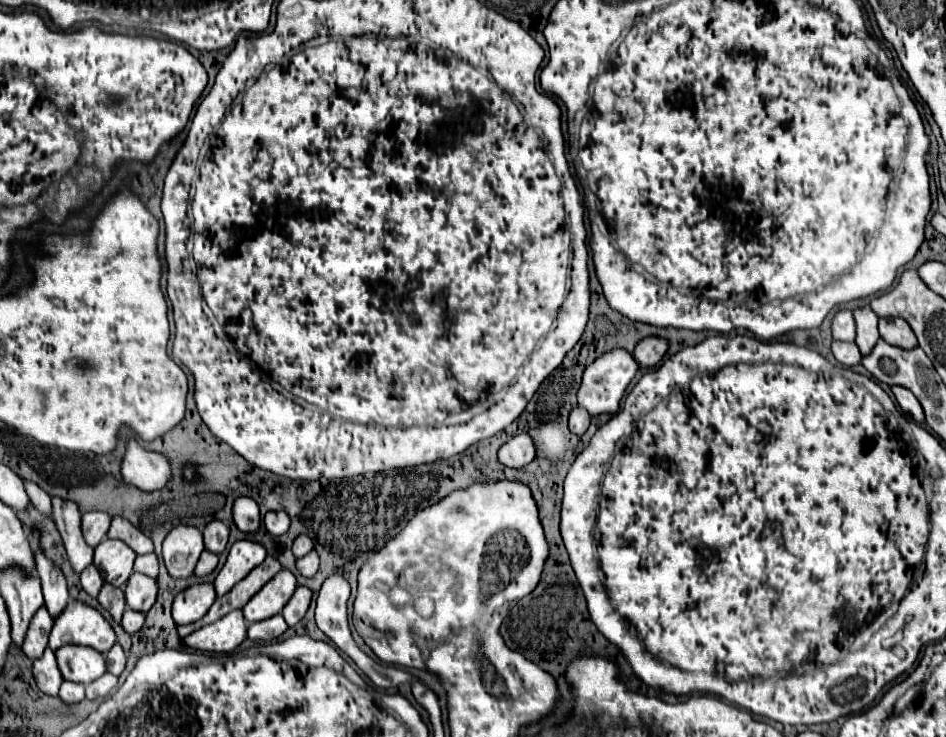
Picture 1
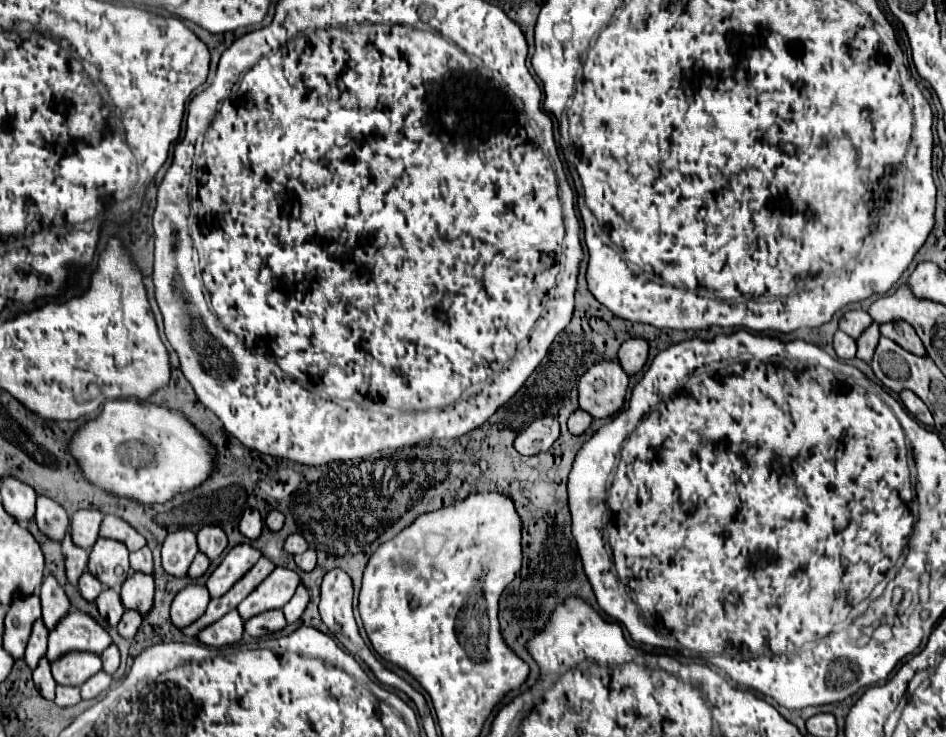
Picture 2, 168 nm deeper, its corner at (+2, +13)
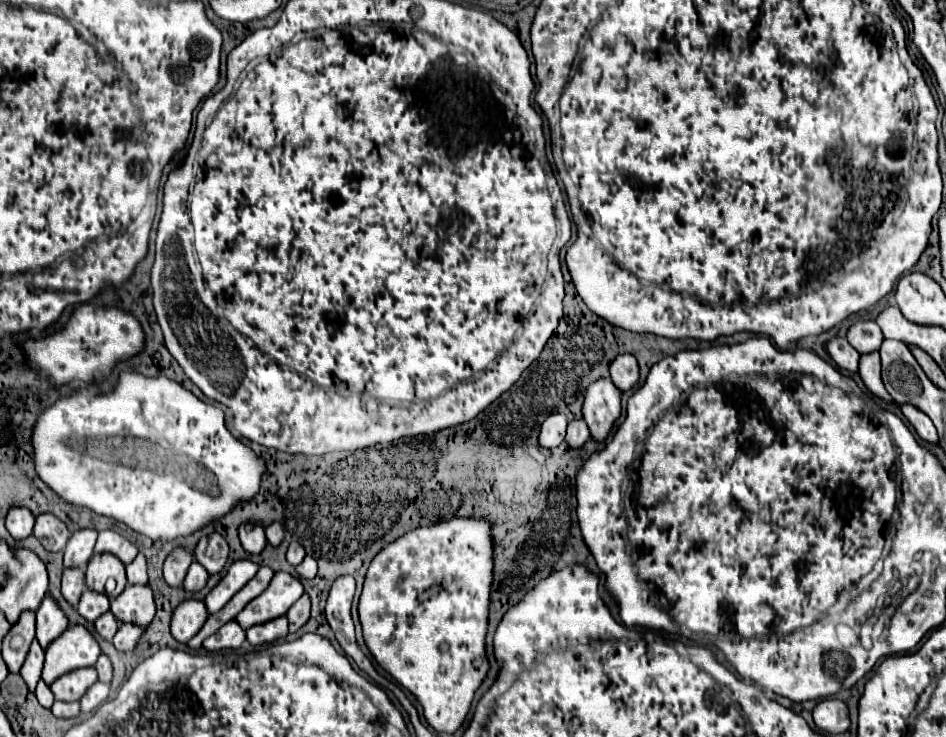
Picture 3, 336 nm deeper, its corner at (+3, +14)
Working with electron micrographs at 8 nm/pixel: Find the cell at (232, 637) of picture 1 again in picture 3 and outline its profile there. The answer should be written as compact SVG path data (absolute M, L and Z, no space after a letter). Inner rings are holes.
M228 621L228 625L224 625L218 633L214 633L212 637L208 637L204 641L204 649L208 649L208 651L240 649L244 639L246 639L246 631L236 621Z

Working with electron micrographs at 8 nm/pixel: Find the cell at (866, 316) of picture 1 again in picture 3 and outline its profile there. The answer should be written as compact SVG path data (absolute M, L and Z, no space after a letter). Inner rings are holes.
M870 353L868 357L860 357L860 369L858 369L864 385L868 387L870 393L874 393L876 397L884 399L886 403L896 403L892 401L890 393L886 391L882 377L880 377L880 355L878 353Z

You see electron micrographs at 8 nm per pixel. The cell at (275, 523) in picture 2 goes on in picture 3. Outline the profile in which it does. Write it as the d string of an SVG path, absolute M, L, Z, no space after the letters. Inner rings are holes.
M272 523L270 527L266 527L266 539L268 539L270 545L278 547L278 545L282 543L282 539L284 539L284 529L282 529L282 525L280 525L280 523Z

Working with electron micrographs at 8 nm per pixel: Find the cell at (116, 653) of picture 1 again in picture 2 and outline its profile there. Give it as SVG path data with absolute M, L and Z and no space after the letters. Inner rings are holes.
M115 644L105 648L101 652L101 660L103 660L103 670L109 670L113 674L119 668L119 648Z

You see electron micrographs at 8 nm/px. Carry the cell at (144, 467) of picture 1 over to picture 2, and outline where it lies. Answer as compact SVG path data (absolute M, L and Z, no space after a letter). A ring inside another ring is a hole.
M137 400L107 402L97 420L89 422L73 436L69 448L73 450L73 456L79 460L85 476L93 484L117 496L133 498L141 504L155 504L155 502L161 504L165 500L171 500L173 494L187 492L193 486L199 486L211 474L215 456L215 448L201 436L201 432L195 430L195 426L187 422L187 418L181 412L171 412L151 402L137 402Z

